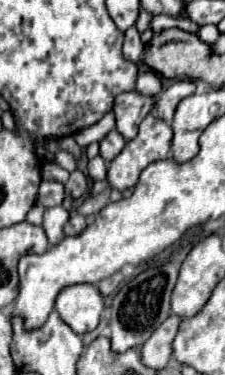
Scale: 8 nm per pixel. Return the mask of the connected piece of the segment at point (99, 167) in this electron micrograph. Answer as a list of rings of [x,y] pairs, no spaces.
[[[97,156],[97,158],[89,160],[89,164],[87,164],[87,172],[89,172],[89,178],[91,178],[93,182],[105,180],[105,172],[107,172],[107,166],[105,166],[105,162],[101,160],[101,156]]]

